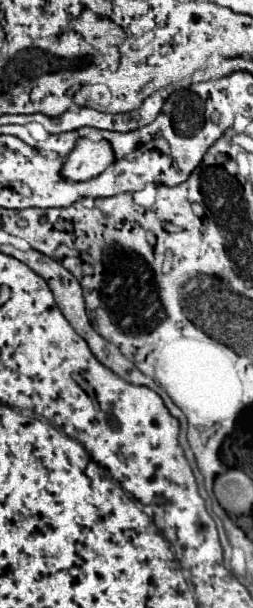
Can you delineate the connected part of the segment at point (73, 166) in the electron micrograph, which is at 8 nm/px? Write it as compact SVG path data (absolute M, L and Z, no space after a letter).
M80 138L74 150L66 156L60 176L68 182L84 182L102 174L112 162L114 154L106 140L92 142L88 138Z

